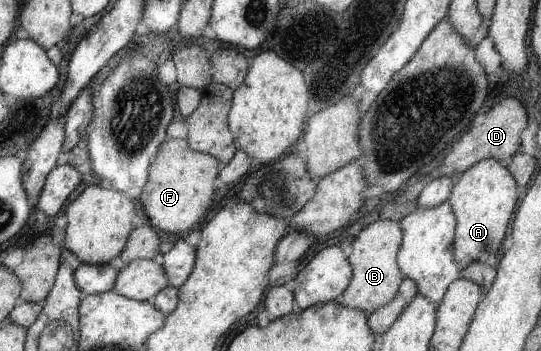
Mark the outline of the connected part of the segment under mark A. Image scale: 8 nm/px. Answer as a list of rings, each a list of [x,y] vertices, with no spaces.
[[[496,159],[481,160],[456,179],[447,201],[456,217],[453,255],[459,269],[463,271],[474,261],[485,263],[490,256],[496,256],[519,205],[516,178],[506,164],[500,164]]]

